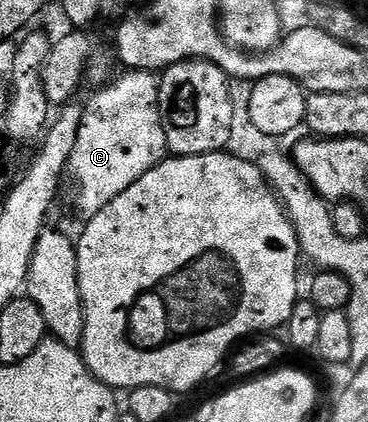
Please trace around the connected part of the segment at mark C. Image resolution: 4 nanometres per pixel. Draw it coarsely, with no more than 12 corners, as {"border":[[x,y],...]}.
{"border":[[159,78],[84,103],[68,173],[88,220],[165,161]]}

